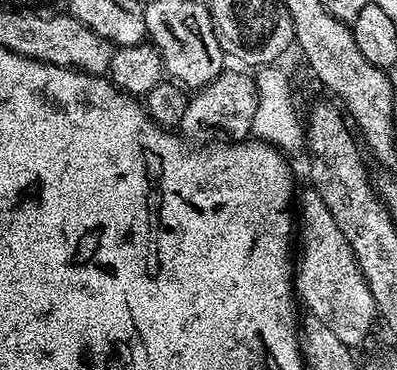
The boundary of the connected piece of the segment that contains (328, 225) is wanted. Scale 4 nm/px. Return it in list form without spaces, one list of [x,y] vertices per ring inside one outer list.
[[[309,187],[301,197],[301,221],[299,217],[299,241],[301,237],[301,258],[295,261],[295,276],[293,287],[296,296],[306,305],[308,316],[314,317],[323,323],[328,330],[340,335],[347,333],[369,333],[373,324],[378,324],[379,314],[377,304],[371,291],[362,288],[363,281],[361,268],[357,266],[355,255],[351,251],[347,239],[343,239],[343,231],[339,231],[339,223],[335,223],[335,215],[327,211],[327,203],[317,193],[316,189]]]

